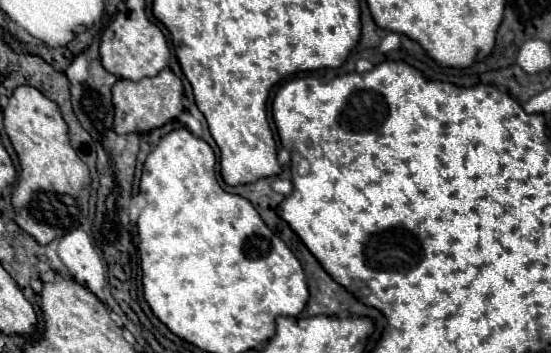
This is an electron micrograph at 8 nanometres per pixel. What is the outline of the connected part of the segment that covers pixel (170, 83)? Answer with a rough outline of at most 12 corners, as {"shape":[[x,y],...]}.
{"shape":[[170,67],[112,87],[116,133],[176,119],[182,81]]}

